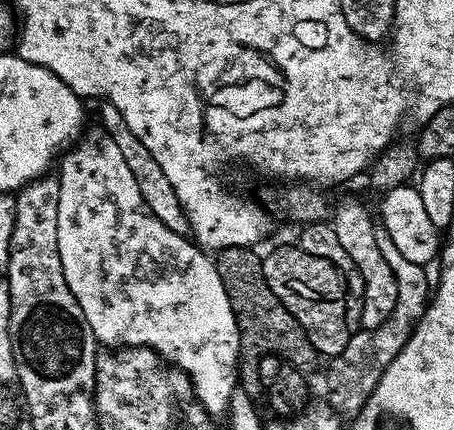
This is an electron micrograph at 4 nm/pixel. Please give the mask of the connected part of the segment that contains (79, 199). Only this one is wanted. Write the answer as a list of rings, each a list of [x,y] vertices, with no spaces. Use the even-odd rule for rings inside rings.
[[[108,135],[100,136],[94,141],[82,140],[74,144],[59,161],[59,169],[61,165],[61,173],[59,172],[61,182],[59,187],[59,263],[63,263],[63,279],[67,279],[67,287],[71,287],[71,295],[75,295],[79,307],[83,307],[83,315],[91,327],[93,338],[98,343],[102,346],[115,345],[111,347],[153,349],[168,364],[180,369],[182,373],[189,374],[193,384],[193,394],[209,414],[228,414],[229,400],[239,385],[239,358],[243,350],[237,320],[231,311],[231,299],[227,299],[227,291],[223,291],[223,279],[219,279],[217,262],[188,236],[171,231],[155,217],[151,207],[143,203],[143,195],[139,195],[139,183],[135,183],[135,175],[131,175],[131,170],[127,168],[127,162],[123,160],[119,147],[115,147],[115,143]]]

